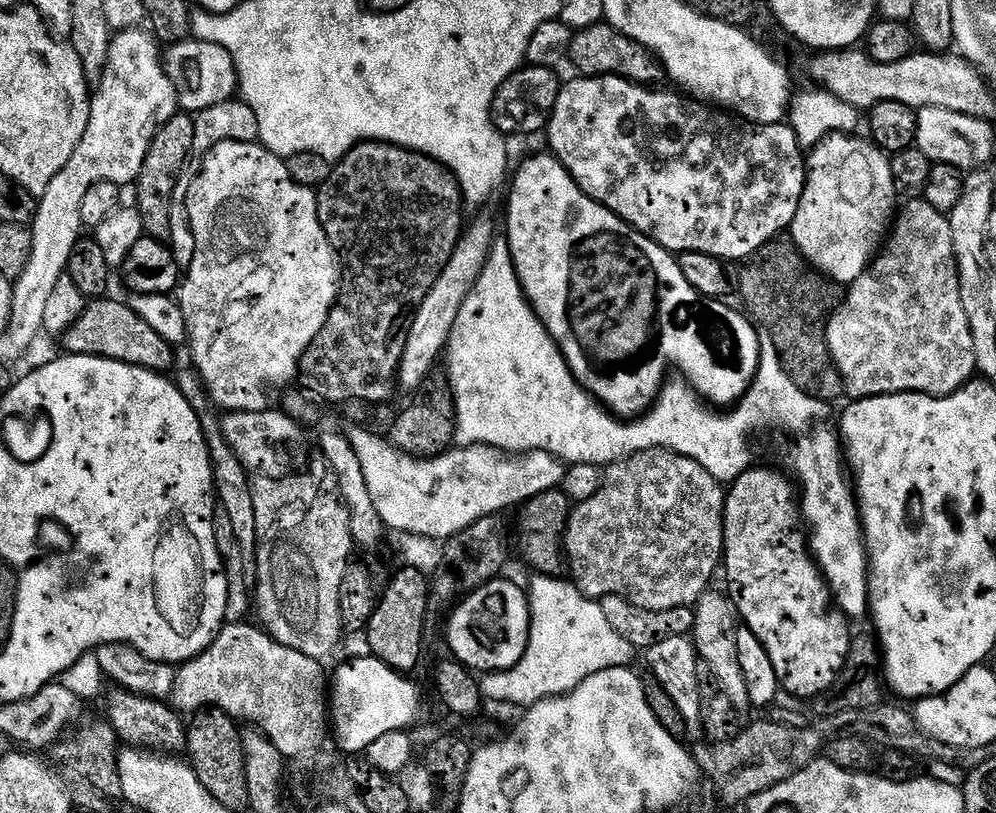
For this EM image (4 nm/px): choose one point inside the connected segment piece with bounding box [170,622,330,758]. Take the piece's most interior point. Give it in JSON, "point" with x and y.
{"point":[244,670]}

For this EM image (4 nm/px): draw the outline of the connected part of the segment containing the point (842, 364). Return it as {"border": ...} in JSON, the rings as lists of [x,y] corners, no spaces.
{"border":[[[923,198],[912,200],[903,208],[904,205],[899,209],[894,220],[894,227],[891,229],[886,243],[881,247],[876,259],[869,264],[868,270],[850,285],[843,297],[840,311],[828,321],[828,349],[832,355],[832,363],[839,379],[842,381],[842,388],[844,384],[844,388],[849,392],[849,397],[852,400],[865,400],[871,396],[893,396],[899,392],[925,392],[928,396],[948,396],[973,379],[974,373],[977,371],[975,334],[971,319],[967,316],[967,306],[964,304],[960,268],[956,260],[952,221],[945,213],[938,211],[934,206],[930,206],[930,202]]]}

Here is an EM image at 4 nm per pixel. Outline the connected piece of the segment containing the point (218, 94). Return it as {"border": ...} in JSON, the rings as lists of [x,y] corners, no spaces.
{"border":[[[189,38],[185,44],[176,44],[168,53],[163,53],[162,63],[168,77],[172,79],[173,86],[176,87],[176,99],[179,107],[185,113],[195,114],[206,110],[215,104],[221,104],[233,99],[238,92],[238,77],[236,75],[236,64],[232,61],[232,56],[220,44],[211,44],[205,40]]]}

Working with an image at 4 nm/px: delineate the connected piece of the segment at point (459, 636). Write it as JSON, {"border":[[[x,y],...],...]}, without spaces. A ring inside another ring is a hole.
{"border":[[[497,578],[486,585],[482,585],[475,592],[469,592],[455,605],[451,613],[452,625],[446,628],[446,644],[451,655],[459,660],[465,668],[476,674],[491,674],[507,672],[518,661],[524,658],[524,651],[528,648],[528,631],[532,628],[532,609],[530,596],[516,584],[507,584],[504,578]],[[464,616],[476,616],[472,620],[472,628],[464,628]]]}

